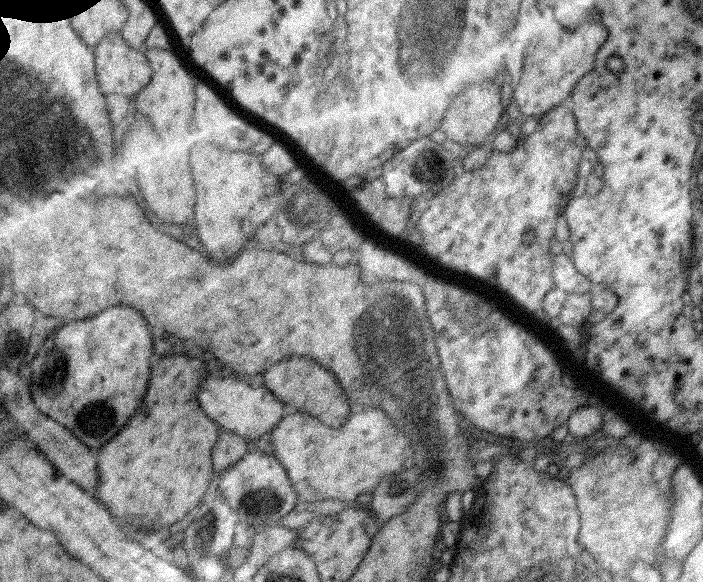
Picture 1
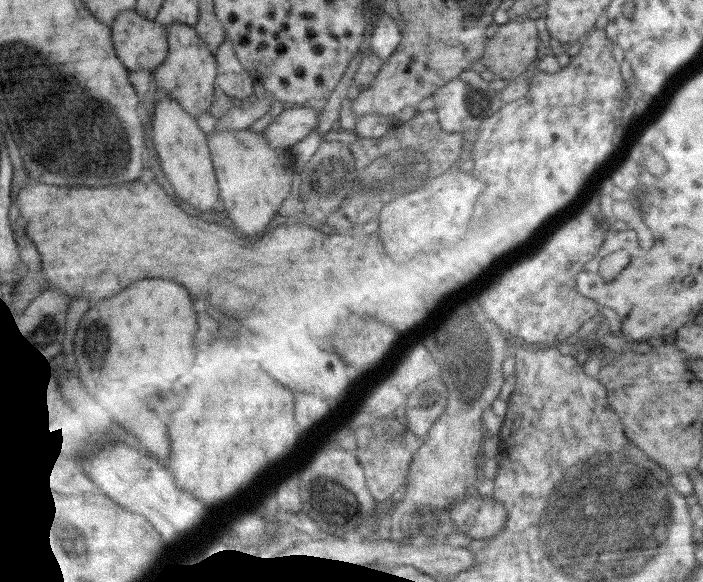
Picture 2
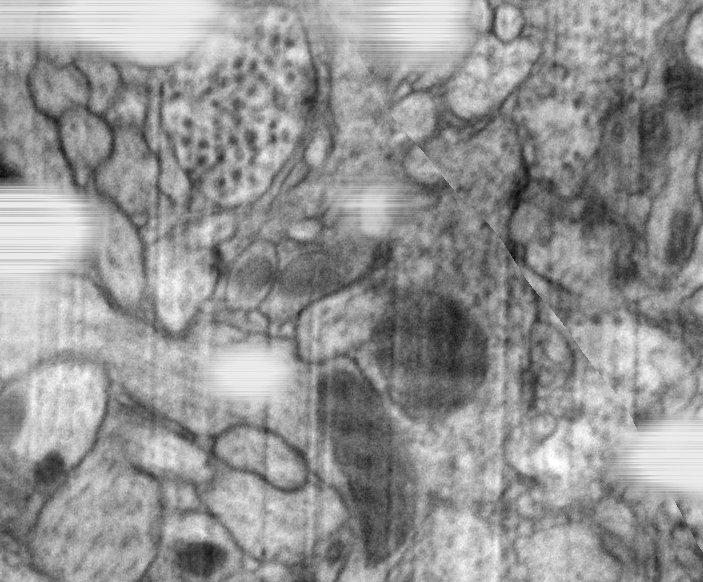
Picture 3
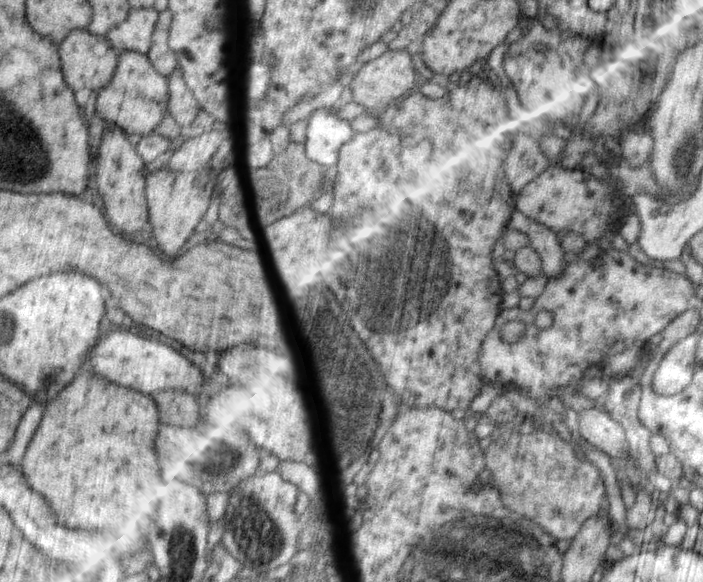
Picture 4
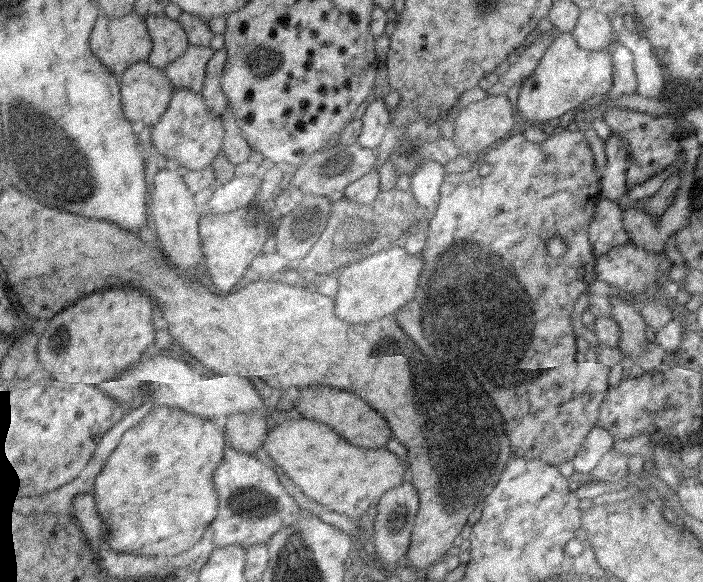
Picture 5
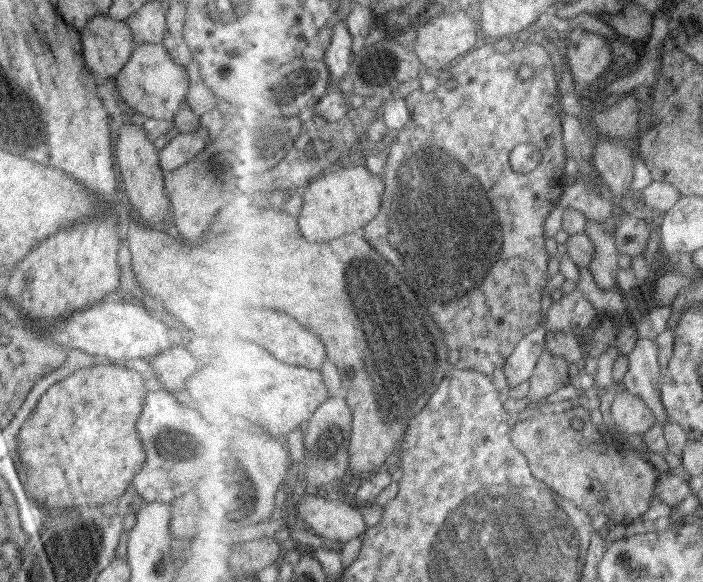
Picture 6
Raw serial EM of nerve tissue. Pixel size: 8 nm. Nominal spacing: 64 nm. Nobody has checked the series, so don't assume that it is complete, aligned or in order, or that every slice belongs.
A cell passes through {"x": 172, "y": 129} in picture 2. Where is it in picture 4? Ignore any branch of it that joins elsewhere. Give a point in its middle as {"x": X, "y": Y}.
{"x": 122, "y": 173}

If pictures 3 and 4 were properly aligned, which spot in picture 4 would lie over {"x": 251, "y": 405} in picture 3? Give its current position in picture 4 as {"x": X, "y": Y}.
{"x": 253, "y": 322}

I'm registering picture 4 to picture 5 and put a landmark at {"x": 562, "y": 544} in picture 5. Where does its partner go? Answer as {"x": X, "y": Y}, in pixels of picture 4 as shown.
{"x": 463, "y": 485}

